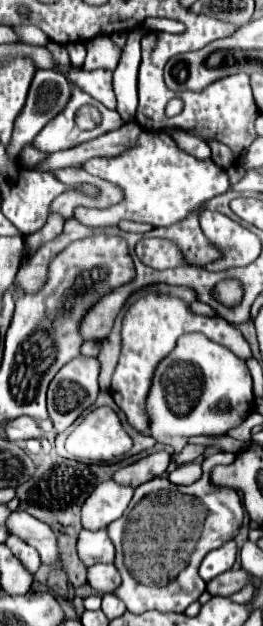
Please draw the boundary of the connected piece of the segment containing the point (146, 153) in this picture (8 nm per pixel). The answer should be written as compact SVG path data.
M142 132L136 148L116 158L92 158L84 164L84 170L122 186L124 190L124 200L116 206L110 206L106 210L76 210L74 218L90 228L118 226L120 220L148 222L152 226L170 226L188 216L192 210L200 208L214 194L222 194L230 188L226 170L216 166L212 158L198 160L192 154L184 152L168 132Z

